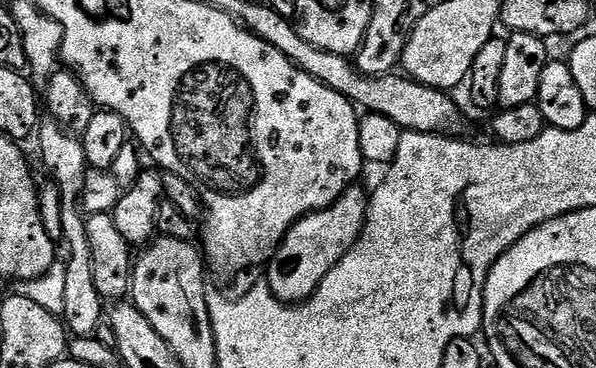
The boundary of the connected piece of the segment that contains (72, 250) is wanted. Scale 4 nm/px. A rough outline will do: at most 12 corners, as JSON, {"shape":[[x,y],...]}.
{"shape":[[56,119],[35,132],[41,163],[61,191],[63,322],[74,336],[103,323],[81,190],[80,138]]}

